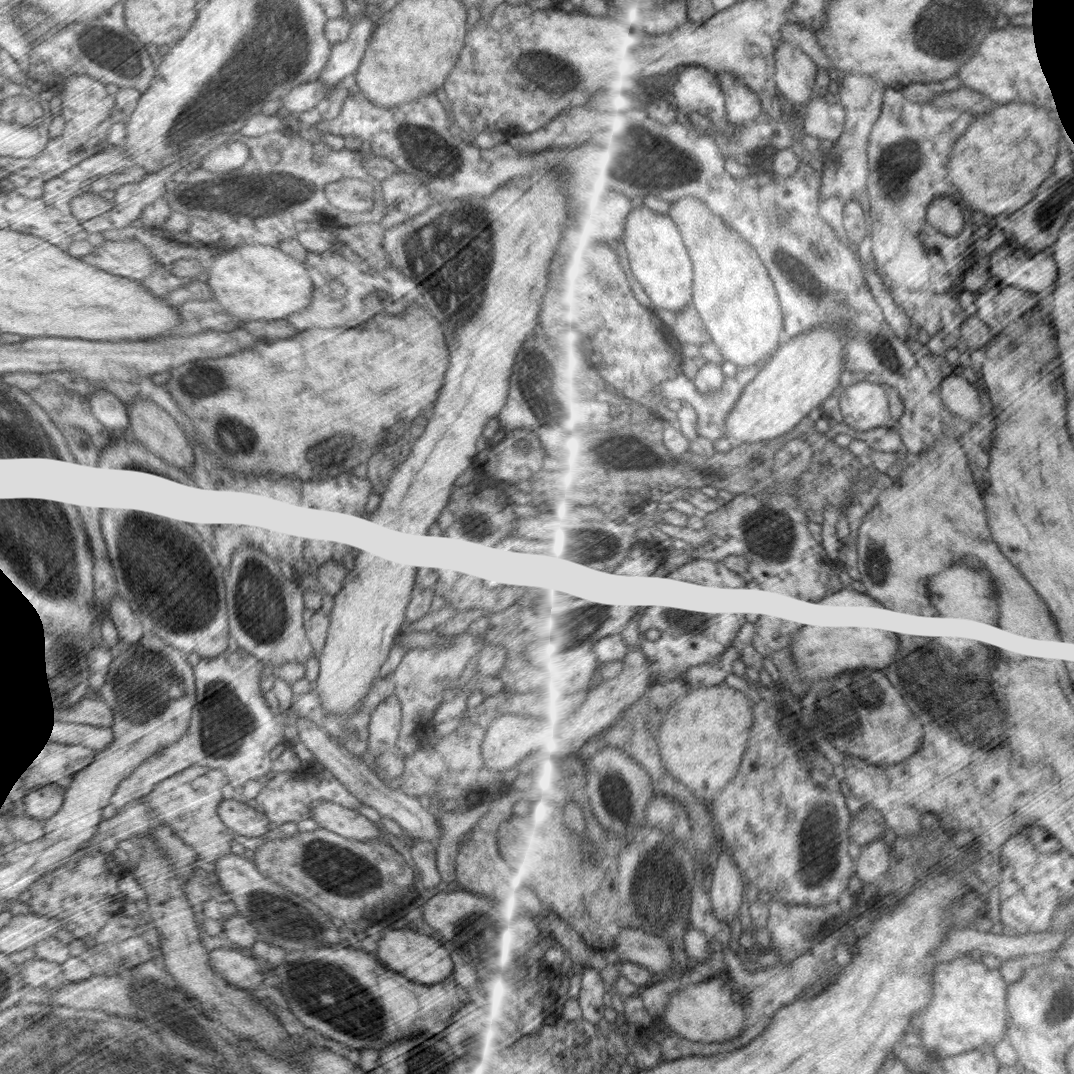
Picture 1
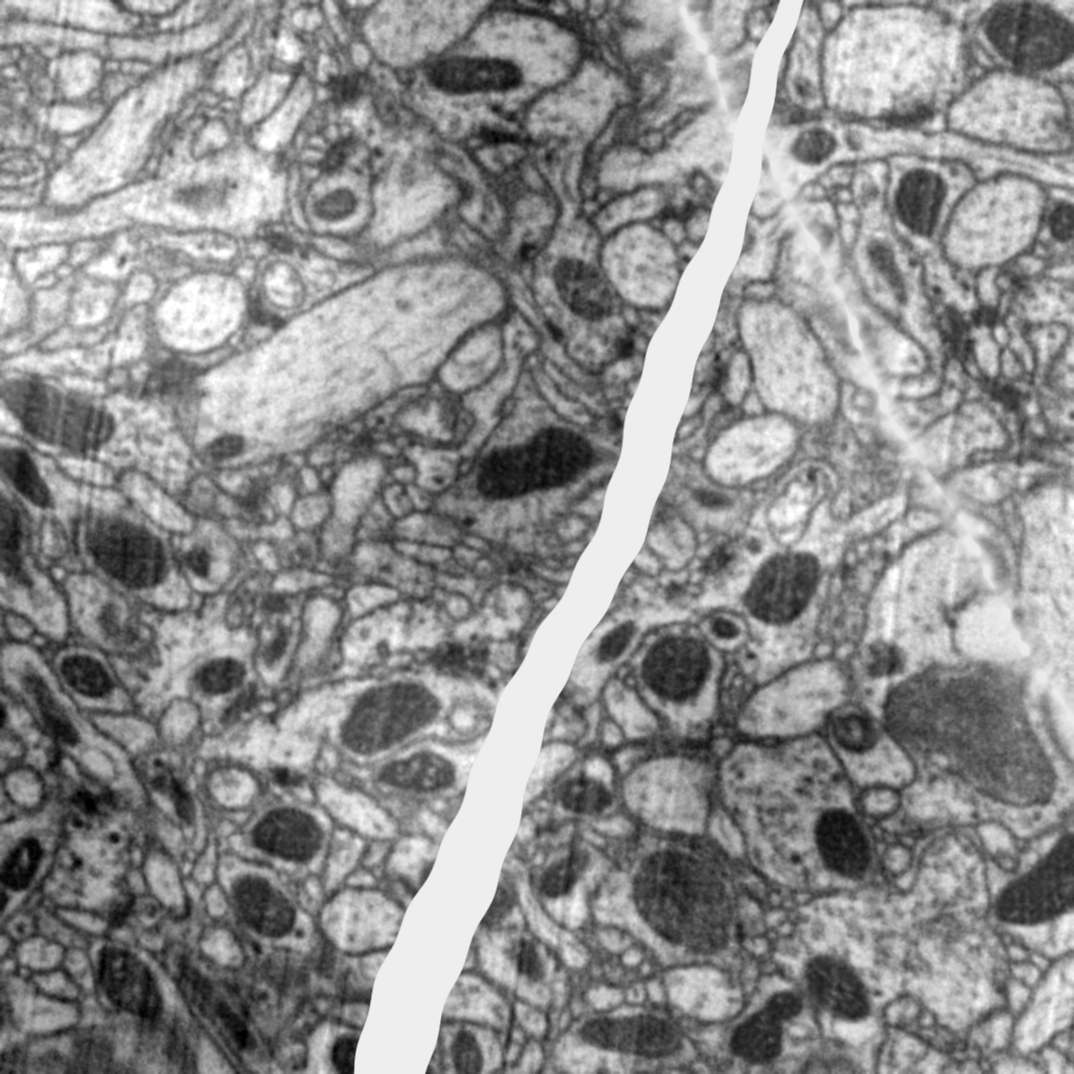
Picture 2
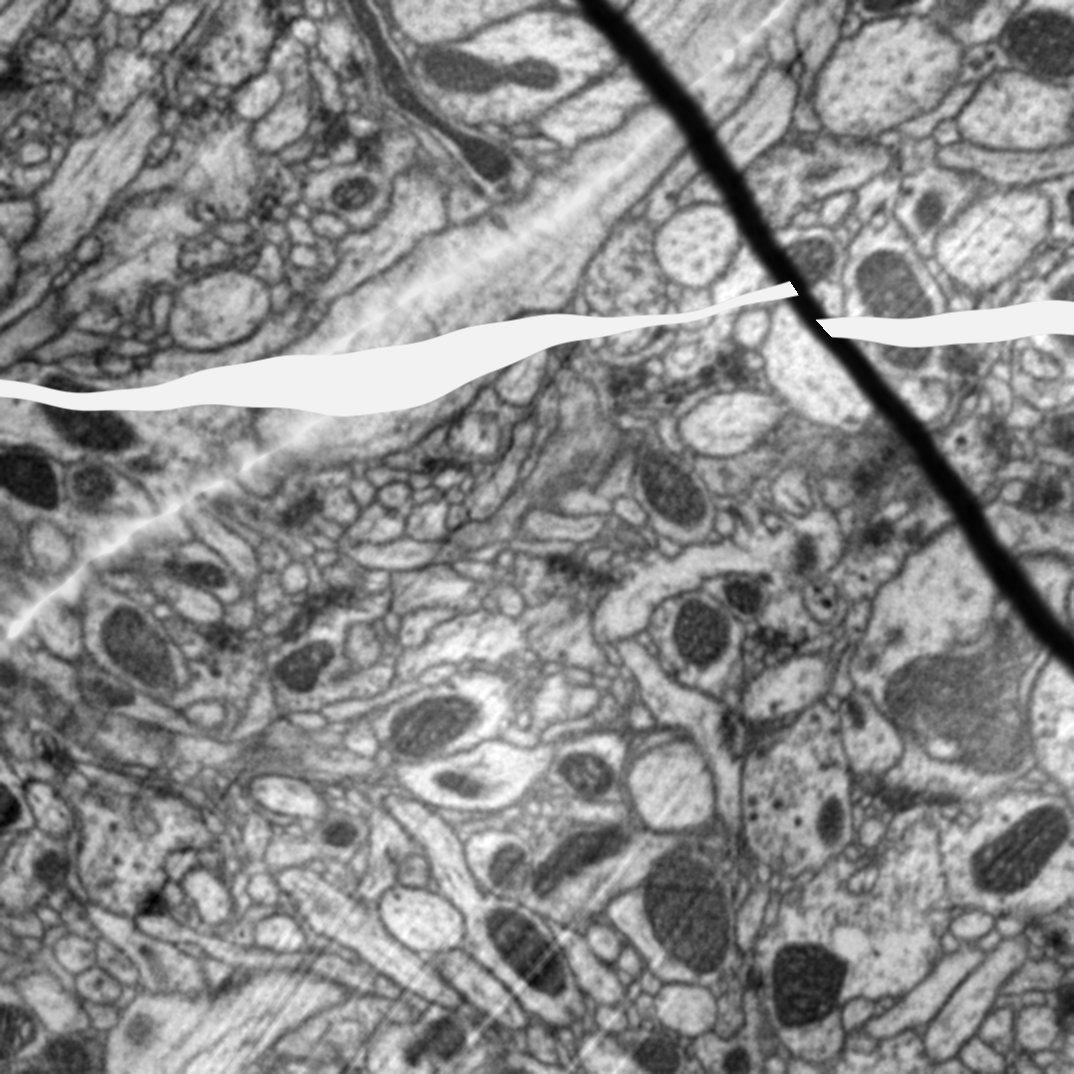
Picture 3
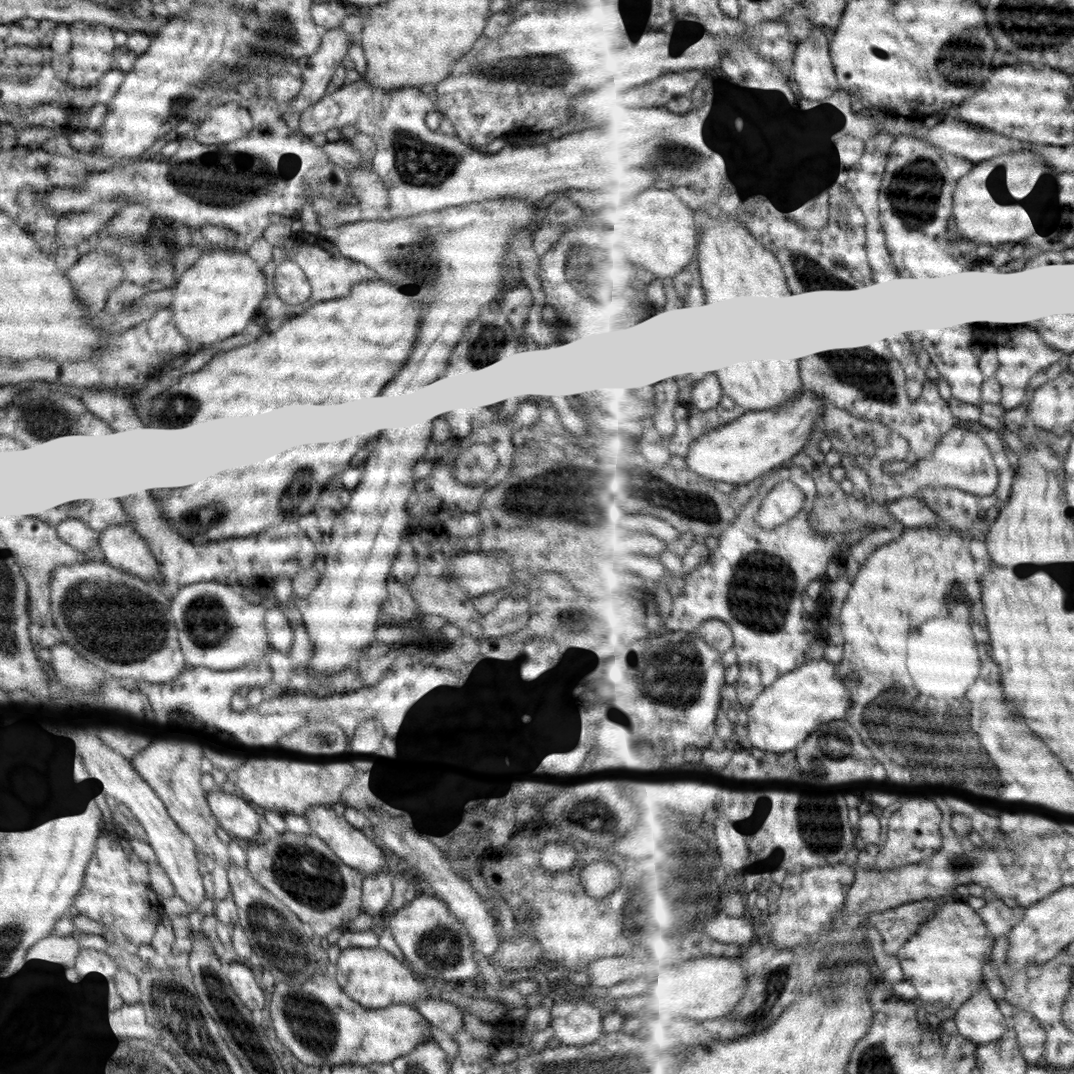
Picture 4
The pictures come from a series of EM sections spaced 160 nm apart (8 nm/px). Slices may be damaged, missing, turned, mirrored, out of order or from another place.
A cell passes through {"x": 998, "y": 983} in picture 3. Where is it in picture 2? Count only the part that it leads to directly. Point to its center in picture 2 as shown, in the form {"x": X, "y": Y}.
{"x": 1063, "y": 995}

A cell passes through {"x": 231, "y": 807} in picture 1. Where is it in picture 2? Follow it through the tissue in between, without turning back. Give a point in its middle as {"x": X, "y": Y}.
{"x": 232, "y": 787}

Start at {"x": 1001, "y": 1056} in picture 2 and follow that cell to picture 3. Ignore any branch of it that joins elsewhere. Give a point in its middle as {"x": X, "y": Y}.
{"x": 974, "y": 1056}

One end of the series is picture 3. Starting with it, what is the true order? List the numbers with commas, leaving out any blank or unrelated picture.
3, 2, 4, 1

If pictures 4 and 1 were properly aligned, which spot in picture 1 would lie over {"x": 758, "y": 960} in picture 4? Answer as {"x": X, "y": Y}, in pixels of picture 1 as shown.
{"x": 739, "y": 992}

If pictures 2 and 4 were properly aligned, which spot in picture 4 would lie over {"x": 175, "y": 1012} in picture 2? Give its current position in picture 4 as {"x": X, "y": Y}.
{"x": 211, "y": 1042}

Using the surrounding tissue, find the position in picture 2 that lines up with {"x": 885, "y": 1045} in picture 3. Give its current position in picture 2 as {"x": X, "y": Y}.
{"x": 936, "y": 1062}

